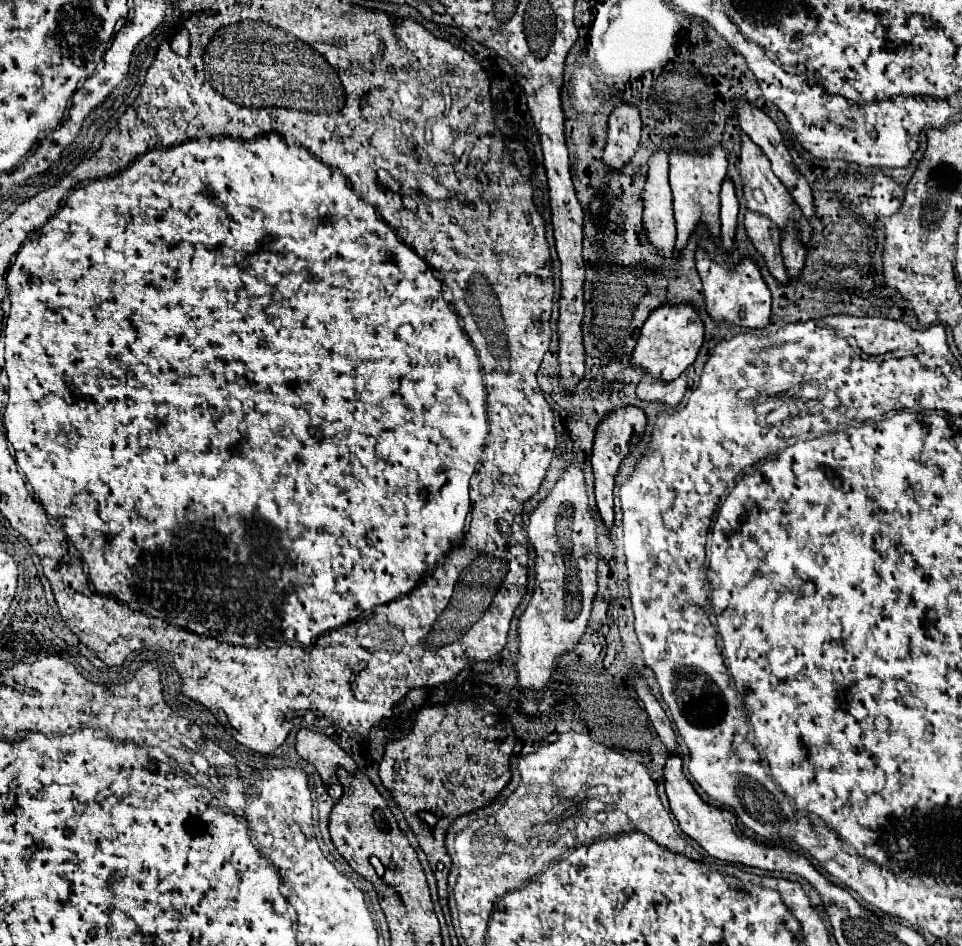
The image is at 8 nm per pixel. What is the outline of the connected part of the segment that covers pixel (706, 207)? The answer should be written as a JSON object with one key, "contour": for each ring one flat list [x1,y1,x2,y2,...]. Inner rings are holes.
{"contour":[[718,147,708,155,688,155,682,149,674,149,670,153,670,187,674,197,674,217,676,217,676,253,686,245,690,233,698,223,706,223,708,231,718,239,720,237,720,185,726,179,726,153]]}

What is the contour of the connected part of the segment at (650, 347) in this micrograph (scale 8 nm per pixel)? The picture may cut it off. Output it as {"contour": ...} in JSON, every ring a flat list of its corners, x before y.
{"contour":[[692,303,660,305,658,309,652,311,652,315,648,317,648,321,640,331,638,345,632,353,632,365,650,371,652,377,658,377,662,381,672,381,696,361,702,341,704,341,704,325,700,313]]}

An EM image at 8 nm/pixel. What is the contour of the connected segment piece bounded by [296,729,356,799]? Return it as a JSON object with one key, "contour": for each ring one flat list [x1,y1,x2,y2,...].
{"contour":[[300,729,296,735,296,751,302,759,310,761,320,777,324,787,334,799,340,799,342,785,336,777,336,767,342,765,350,773,356,771,356,763,346,755,344,749,340,749,326,733,312,731,312,729]]}

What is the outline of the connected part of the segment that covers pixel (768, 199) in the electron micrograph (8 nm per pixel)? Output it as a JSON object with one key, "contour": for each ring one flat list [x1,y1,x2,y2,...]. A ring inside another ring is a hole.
{"contour":[[740,133,740,141,742,141,742,153,740,153,740,165,738,165,738,167,740,167,740,177,742,177,744,197,746,197,746,201,748,201,748,209,752,209,752,211,756,211,756,213,760,213,760,215,766,215,768,219,772,219,772,223,774,223,778,229,782,229,788,221,796,221,796,223,798,223,798,229,800,229,800,239,802,239,802,243,806,245,808,239,810,239,810,233,812,233,812,229,810,229,810,225,808,225,808,219,792,205,788,189,786,189,786,187,782,185,782,181,772,173,770,161,768,161,768,157,764,157,762,149,760,149,746,133],[756,189,762,191,764,201,758,201,758,197,752,197,752,193,754,193]]}

